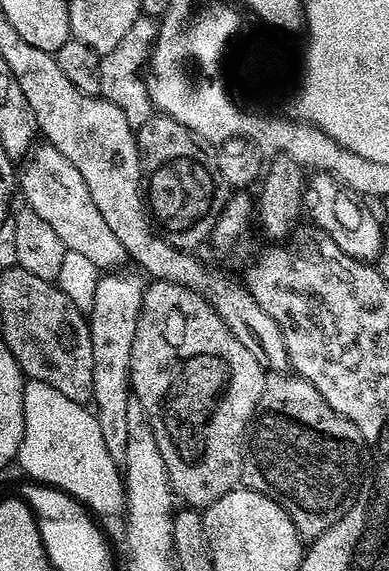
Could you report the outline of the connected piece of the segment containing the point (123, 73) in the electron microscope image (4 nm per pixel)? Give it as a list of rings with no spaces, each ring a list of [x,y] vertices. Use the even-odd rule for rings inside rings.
[[[140,16],[122,35],[122,43],[114,47],[114,51],[103,54],[100,59],[100,90],[99,96],[105,97],[133,127],[139,127],[148,122],[153,116],[154,106],[152,97],[148,94],[148,81],[146,80],[146,70],[149,68],[152,59],[152,50],[156,48],[156,37],[160,34],[160,26],[153,18]],[[145,73],[145,77],[144,77]]]

